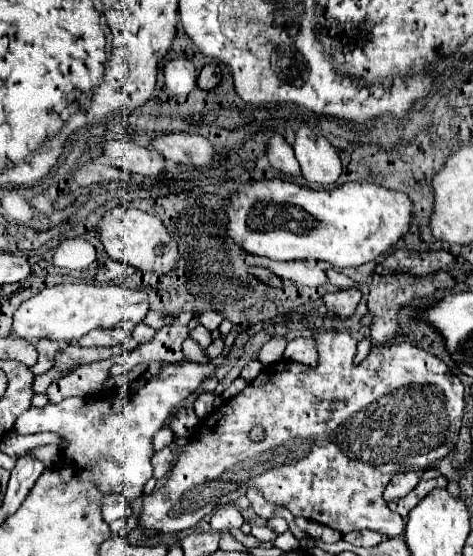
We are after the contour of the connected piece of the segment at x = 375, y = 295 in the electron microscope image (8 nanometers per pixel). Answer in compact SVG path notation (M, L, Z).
M438 271L434 275L428 277L416 277L416 275L408 275L408 273L398 273L398 275L372 275L372 281L368 283L370 293L368 293L368 311L374 315L374 323L370 327L370 339L374 345L384 345L388 341L394 341L400 337L400 325L398 325L398 313L404 305L408 305L412 299L416 297L430 297L432 293L436 293L436 289L452 289L456 287L456 279L446 273L446 271Z

